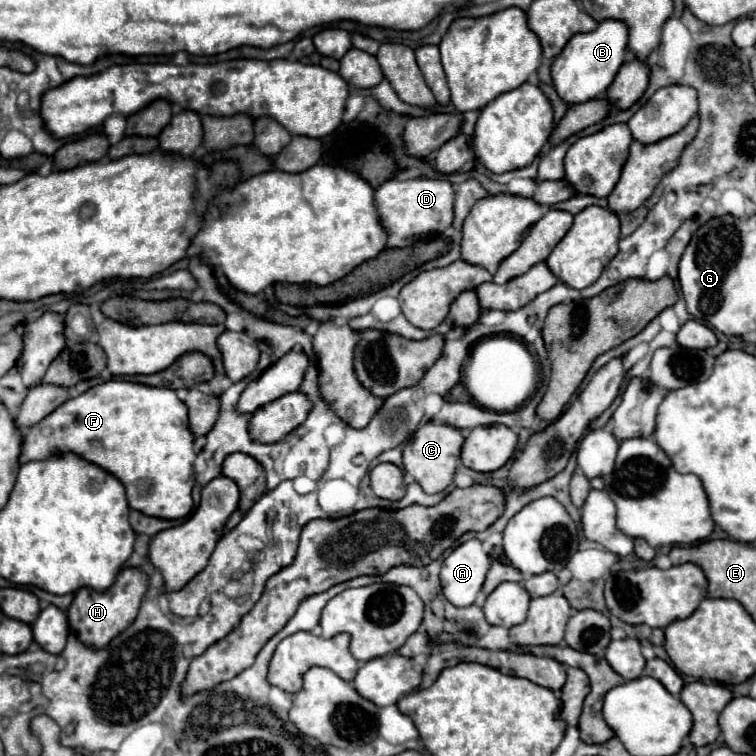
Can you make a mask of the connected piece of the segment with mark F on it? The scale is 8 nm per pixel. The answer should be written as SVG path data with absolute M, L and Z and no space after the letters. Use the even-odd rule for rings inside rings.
M108 380L76 398L68 399L68 402L48 414L40 424L30 428L30 432L24 436L20 462L26 464L30 460L46 460L48 456L60 452L74 452L114 474L126 486L128 504L134 510L166 520L186 518L194 511L194 434L188 428L188 408L172 388L154 388L136 382ZM142 486L148 486L148 490L142 492Z

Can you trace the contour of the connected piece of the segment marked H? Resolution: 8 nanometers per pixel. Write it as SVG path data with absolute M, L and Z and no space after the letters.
M122 568L120 574L116 576L116 582L104 590L104 592L96 592L96 590L88 590L88 588L80 588L76 592L74 602L68 608L68 620L70 626L74 628L74 632L78 634L78 638L92 648L106 648L110 644L112 638L116 638L122 630L126 630L140 608L142 596L148 590L148 574L140 568Z

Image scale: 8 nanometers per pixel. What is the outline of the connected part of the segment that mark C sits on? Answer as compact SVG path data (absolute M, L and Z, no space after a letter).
M436 422L422 424L414 438L404 448L404 470L416 478L424 492L436 494L442 492L454 478L456 466L460 464L460 450L464 444L464 436L454 426L444 426Z

